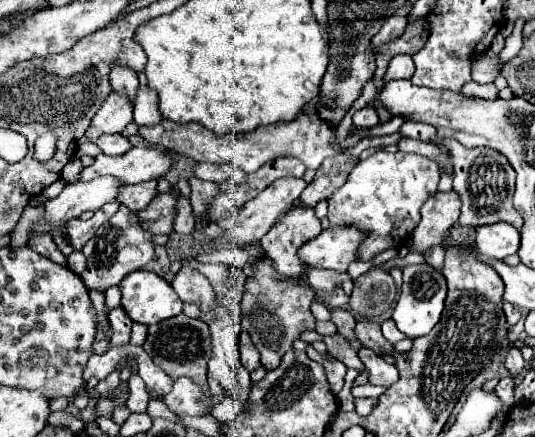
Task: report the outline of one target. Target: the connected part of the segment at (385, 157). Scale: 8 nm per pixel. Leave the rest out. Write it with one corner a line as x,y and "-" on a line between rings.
402,151
374,153
352,169
348,181
328,201
330,227
348,223
368,231
370,235
360,245
360,259
372,261
372,257
384,249
406,245
408,233
420,219
420,207
436,191
438,179
438,165
432,159

